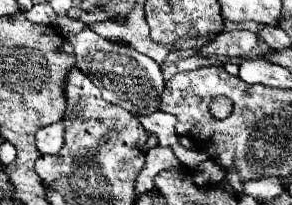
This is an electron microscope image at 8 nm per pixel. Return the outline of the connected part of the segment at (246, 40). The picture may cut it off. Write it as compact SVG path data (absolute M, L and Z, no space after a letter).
M231 31L219 33L211 43L197 49L201 57L249 57L259 45L259 39L251 31Z

